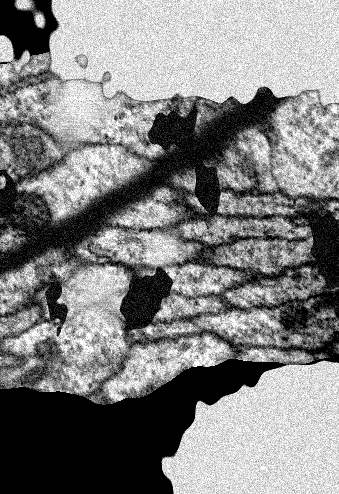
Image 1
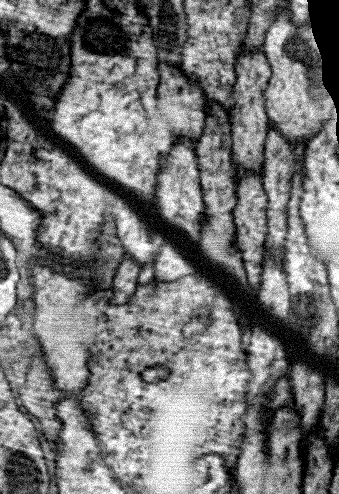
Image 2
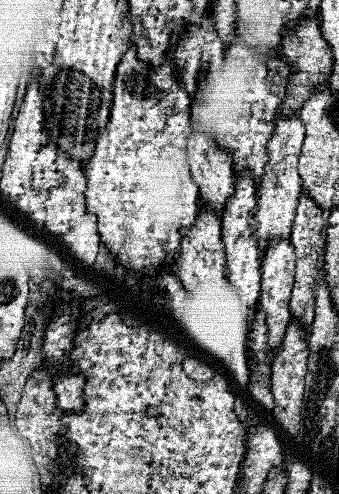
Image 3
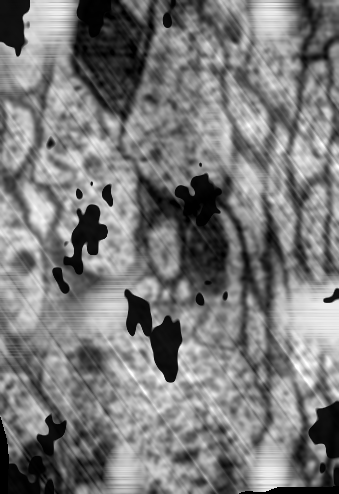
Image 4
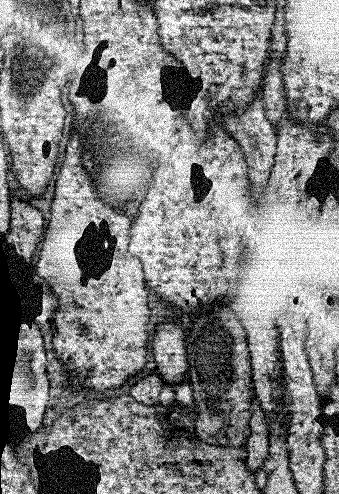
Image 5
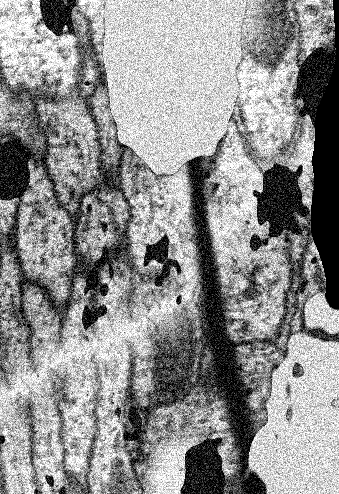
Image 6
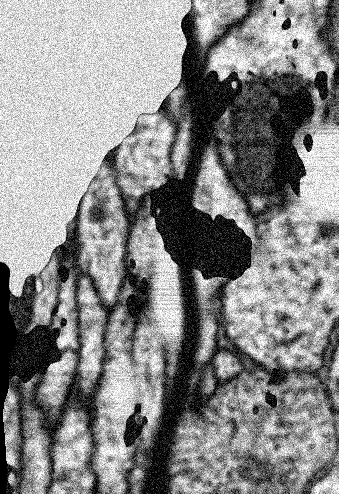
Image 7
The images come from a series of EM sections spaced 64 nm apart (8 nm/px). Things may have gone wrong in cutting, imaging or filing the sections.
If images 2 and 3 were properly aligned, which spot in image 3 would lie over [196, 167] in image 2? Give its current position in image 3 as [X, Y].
[221, 221]

